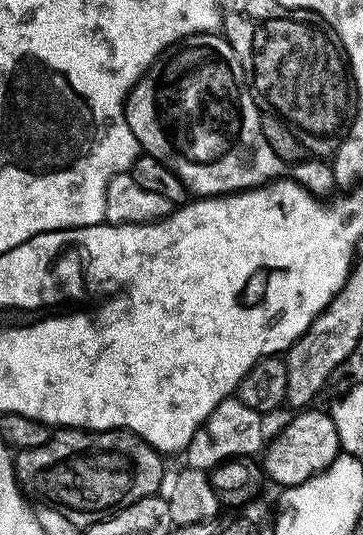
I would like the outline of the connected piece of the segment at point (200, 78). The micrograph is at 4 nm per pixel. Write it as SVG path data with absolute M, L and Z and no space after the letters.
M191 33L163 51L126 96L124 114L139 148L172 169L187 192L195 196L228 195L261 187L287 174L287 163L280 161L280 157L272 153L268 141L264 141L263 116L250 96L250 88L246 85L242 66L232 45L221 34Z

